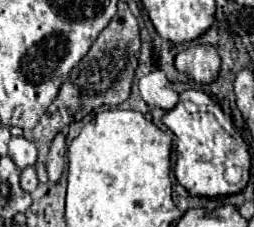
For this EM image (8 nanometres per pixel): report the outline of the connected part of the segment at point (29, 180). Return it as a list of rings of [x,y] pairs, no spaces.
[[[27,166],[25,170],[21,170],[21,188],[25,192],[33,192],[37,188],[37,174],[35,174],[35,168],[33,166]]]

